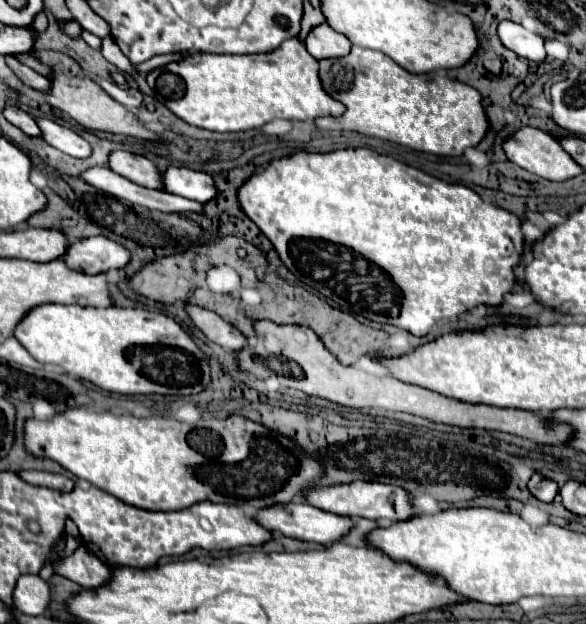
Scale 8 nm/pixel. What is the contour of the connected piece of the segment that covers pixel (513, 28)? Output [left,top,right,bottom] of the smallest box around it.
[499,21,545,61]

